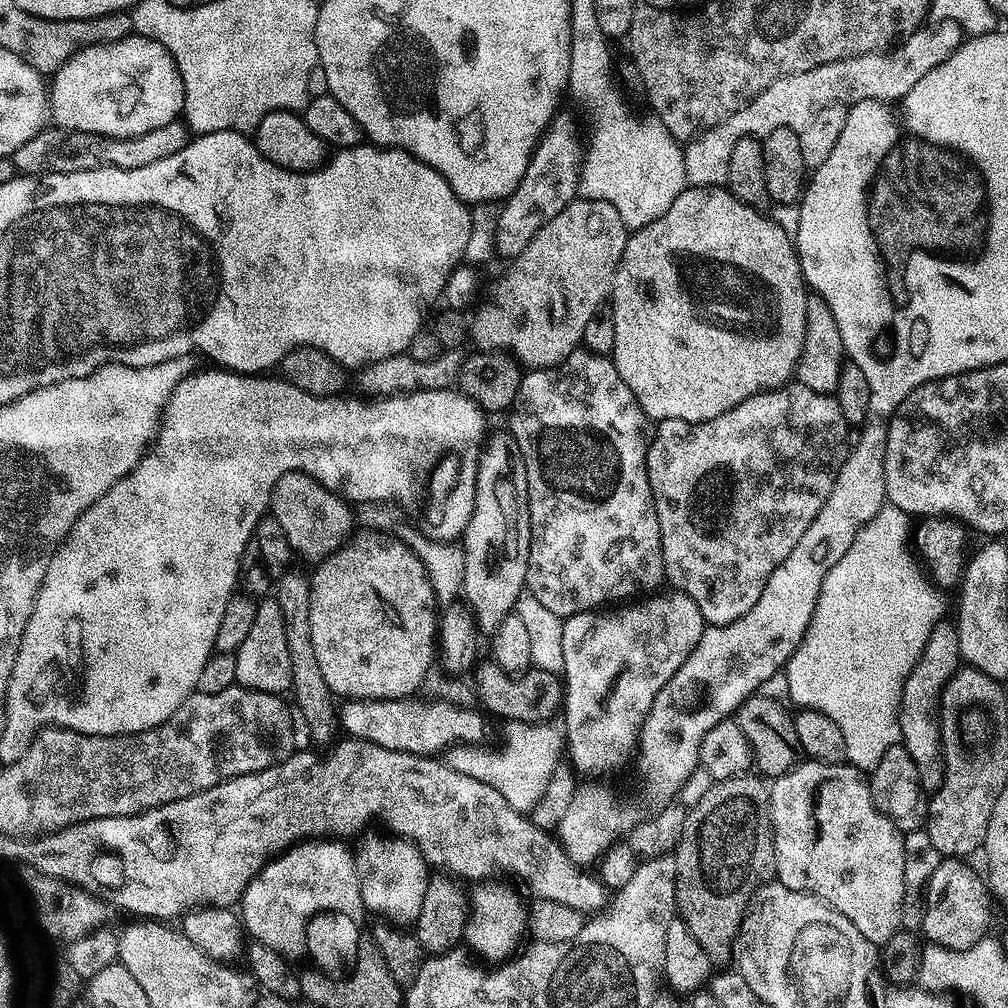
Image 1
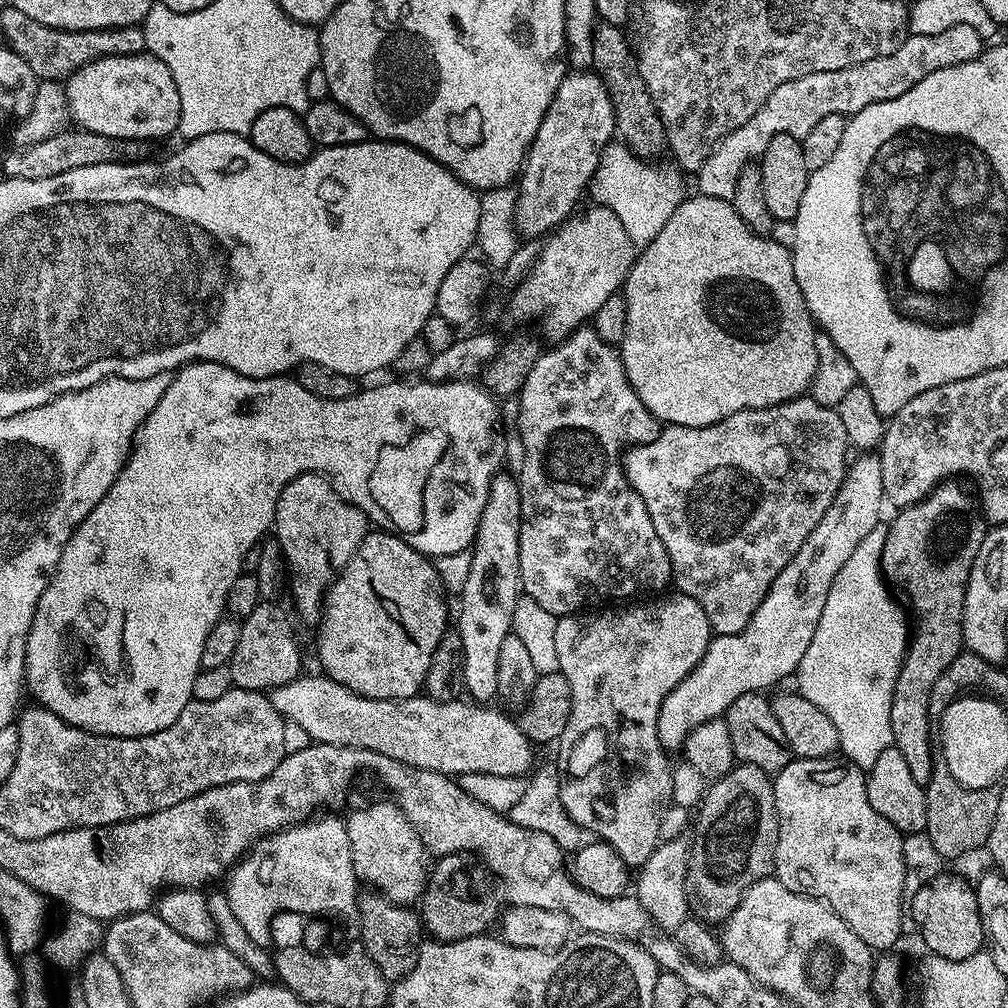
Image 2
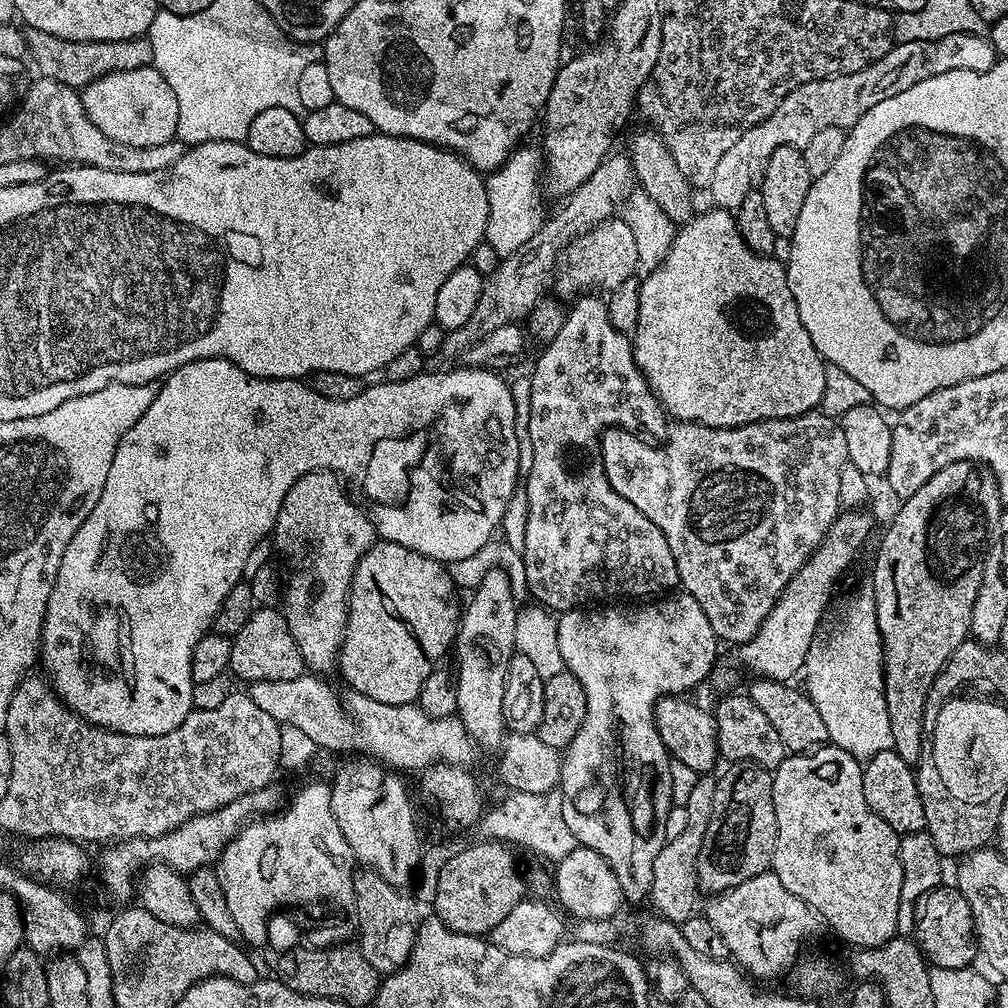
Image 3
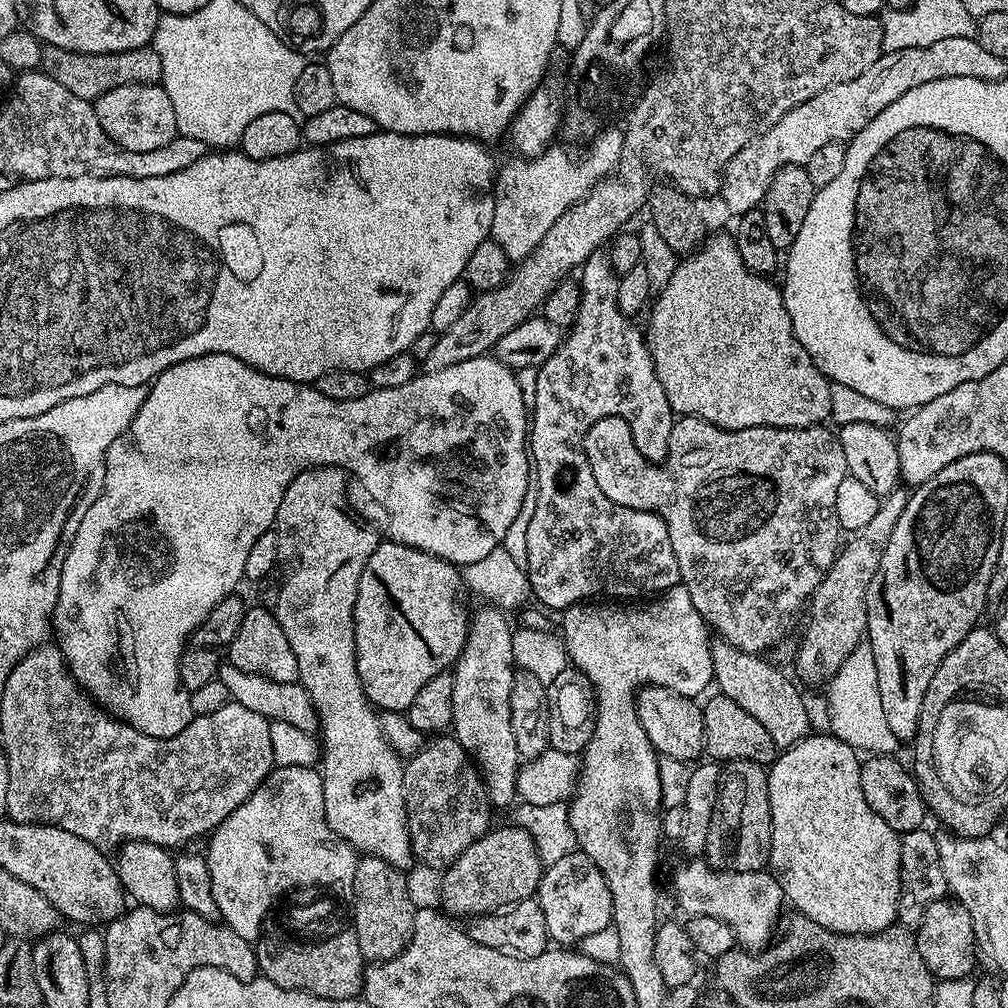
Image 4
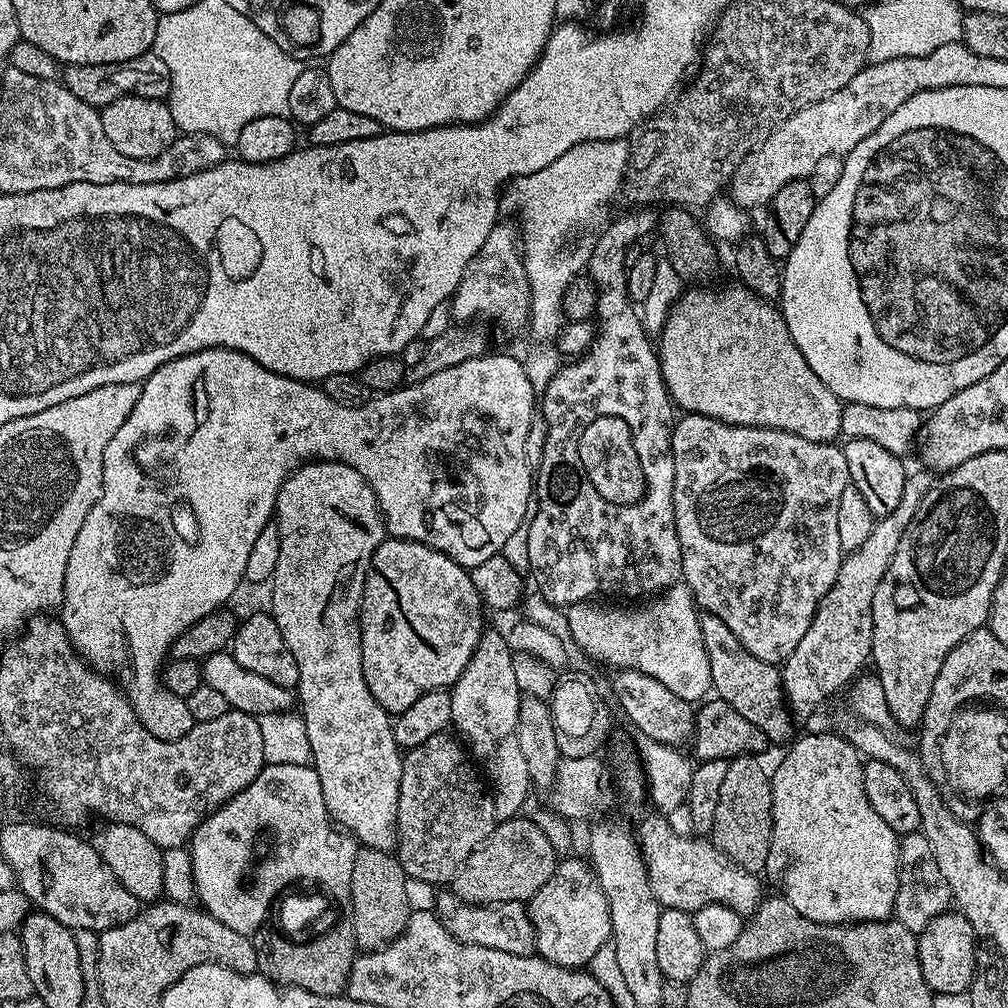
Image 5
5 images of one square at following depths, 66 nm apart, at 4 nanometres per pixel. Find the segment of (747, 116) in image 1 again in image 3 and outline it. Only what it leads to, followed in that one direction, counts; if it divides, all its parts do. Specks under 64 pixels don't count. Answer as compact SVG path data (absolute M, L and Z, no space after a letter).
M955 32L937 40L893 43L885 56L854 74L806 82L786 94L770 118L746 130L742 138L738 138L738 142L734 142L734 146L718 158L718 166L714 166L714 176L706 189L707 195L712 195L711 203L715 207L738 209L752 192L759 189L766 162L778 149L789 144L802 150L820 128L853 128L870 106L878 106L878 102L894 98L894 94L902 94L902 90L910 90L910 86L918 86L918 82L934 78L934 74L946 74L950 70L985 72L996 64L997 59L995 47L987 35Z

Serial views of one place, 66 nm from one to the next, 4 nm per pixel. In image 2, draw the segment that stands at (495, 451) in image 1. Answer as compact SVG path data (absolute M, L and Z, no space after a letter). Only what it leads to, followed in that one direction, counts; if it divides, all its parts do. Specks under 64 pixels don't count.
M497 474L492 479L486 510L482 510L476 539L470 549L470 578L459 592L460 625L464 655L462 688L476 702L496 696L498 653L506 637L513 635L512 619L520 586L520 486L515 475Z

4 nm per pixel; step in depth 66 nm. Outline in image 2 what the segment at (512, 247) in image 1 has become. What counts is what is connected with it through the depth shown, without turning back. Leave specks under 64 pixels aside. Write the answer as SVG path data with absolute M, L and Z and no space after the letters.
M592 70L569 71L546 110L542 126L538 126L538 134L518 173L520 188L516 192L514 227L521 237L543 237L577 211L576 203L591 185L604 147L613 143L616 135L615 110L604 81Z

